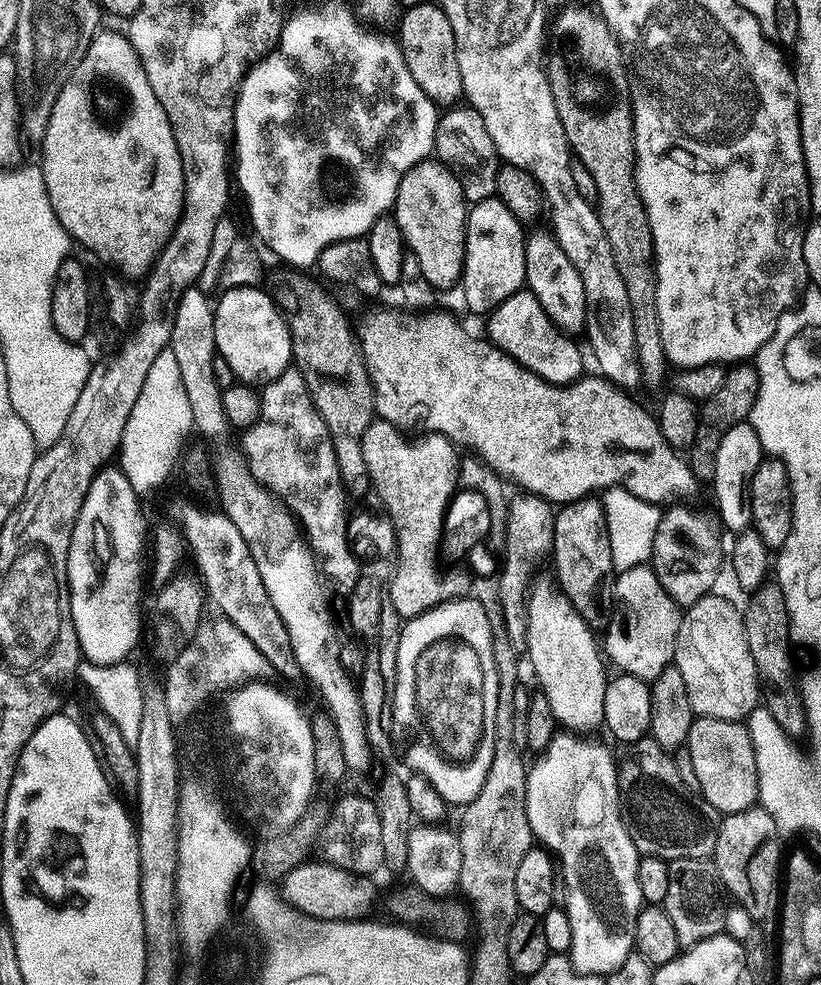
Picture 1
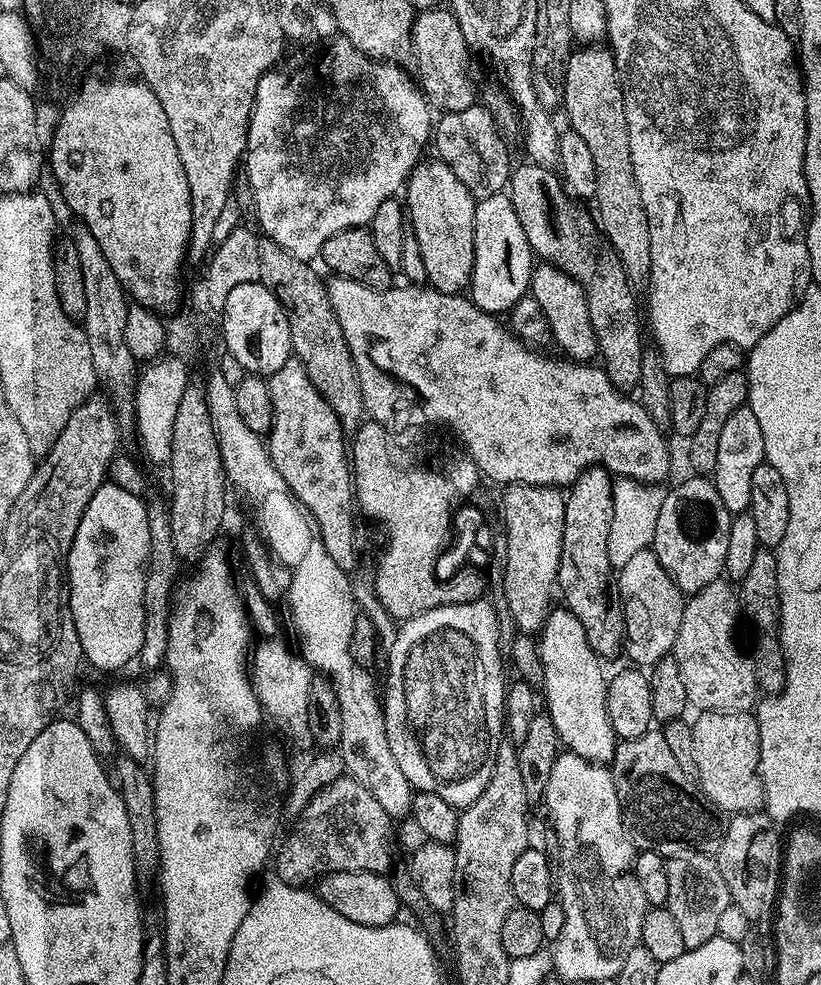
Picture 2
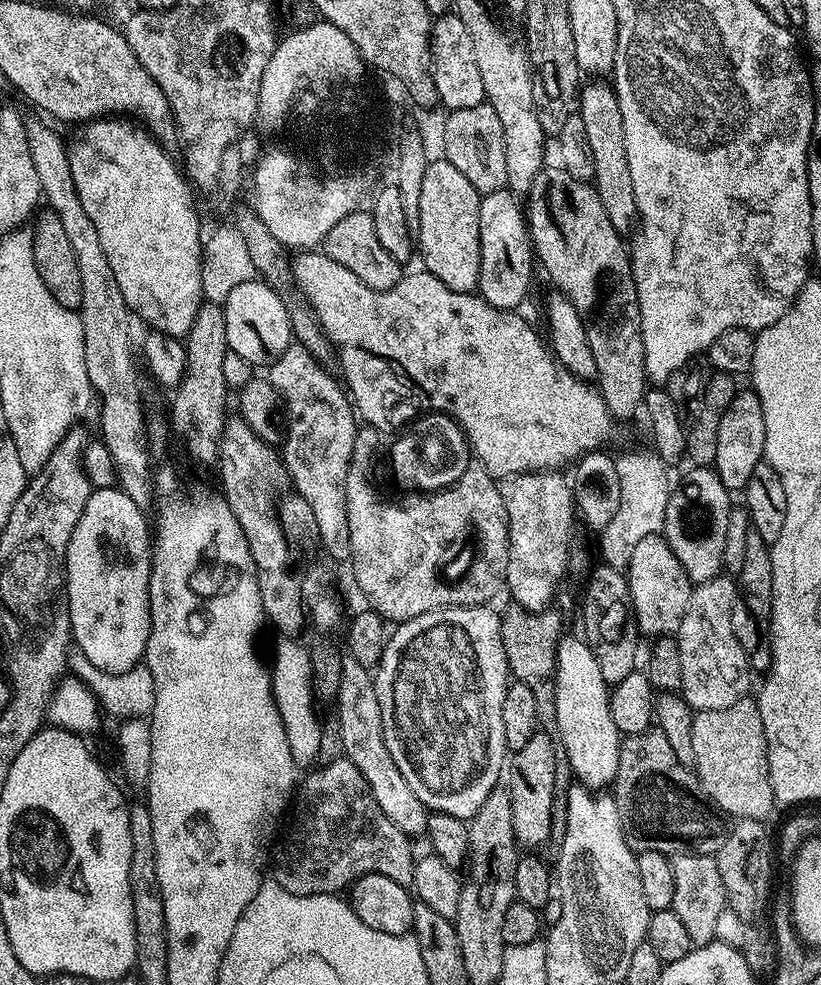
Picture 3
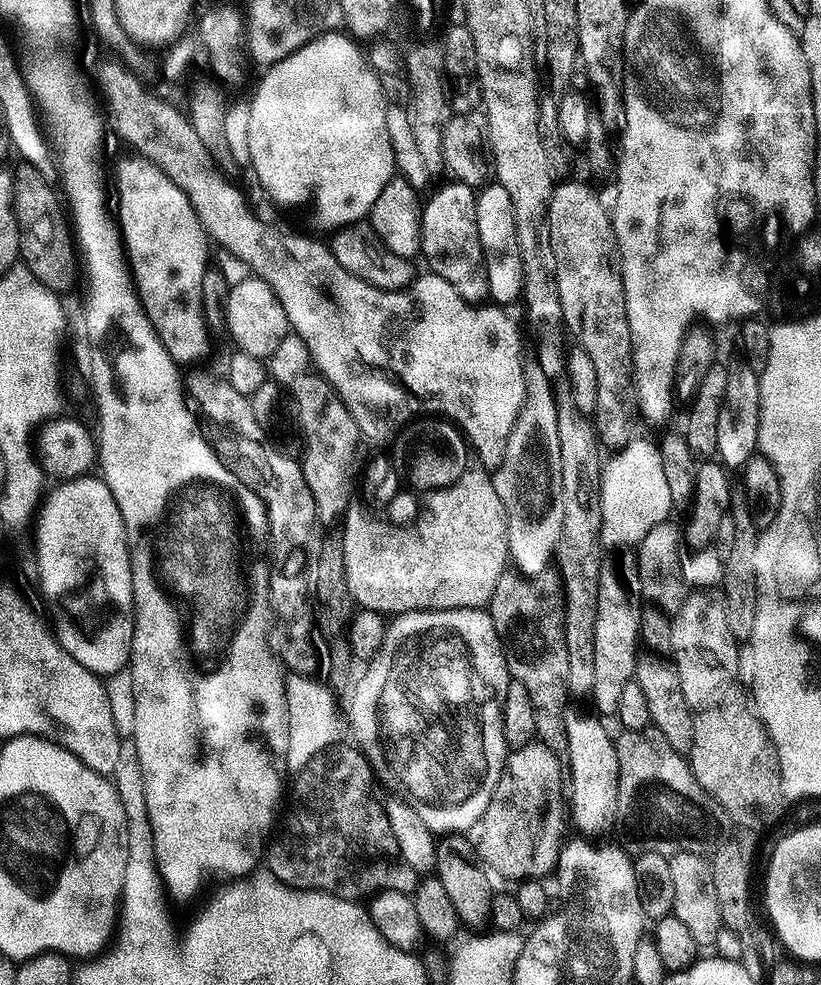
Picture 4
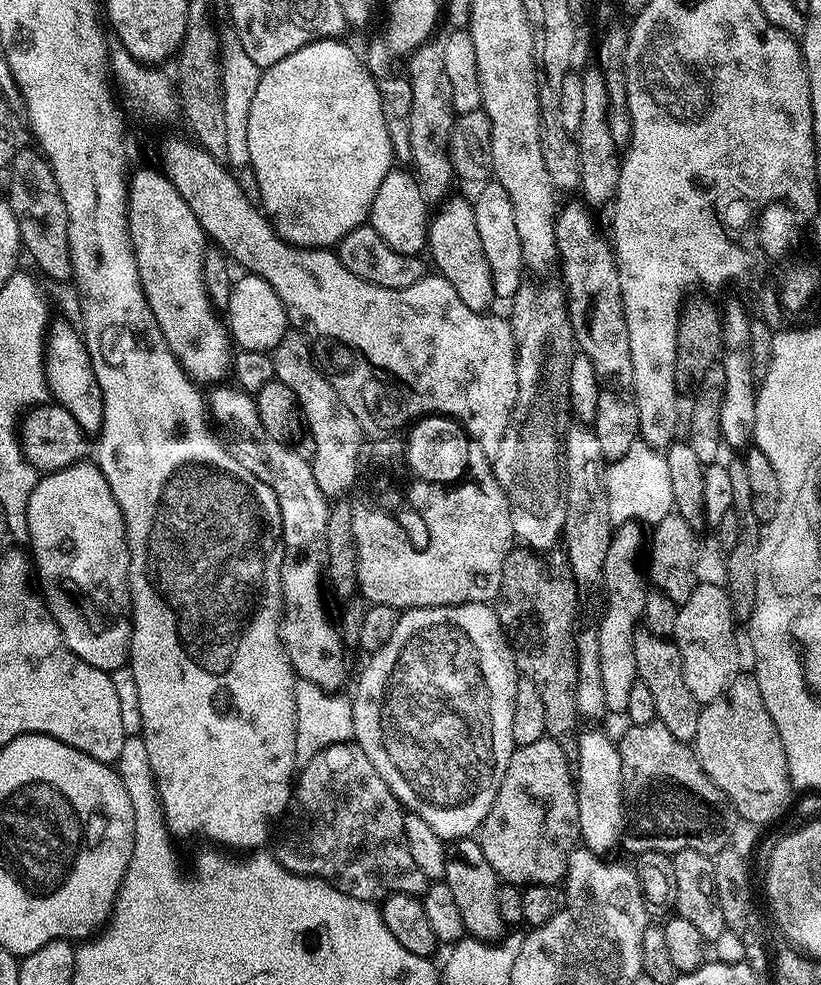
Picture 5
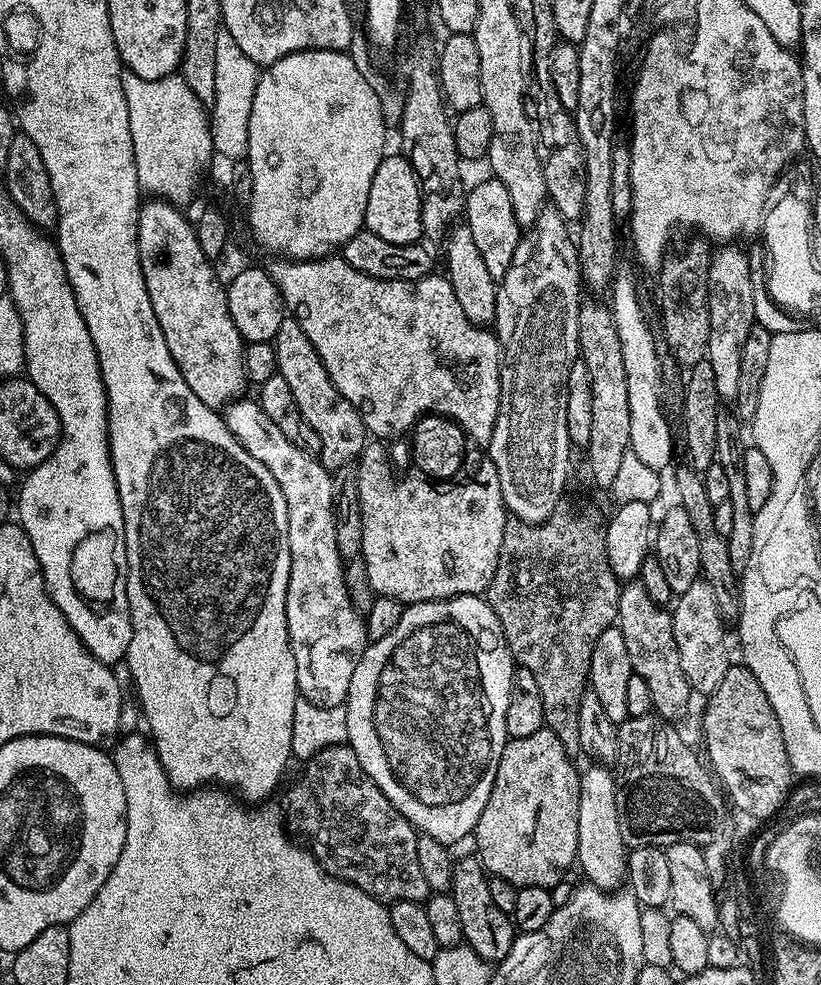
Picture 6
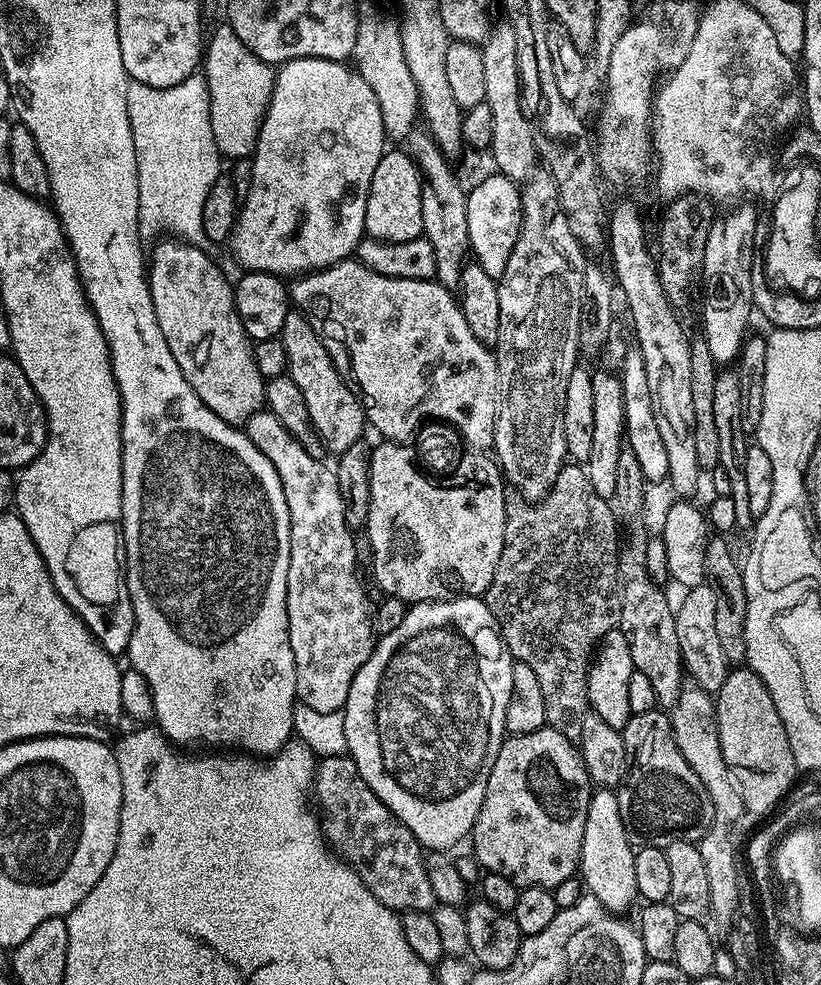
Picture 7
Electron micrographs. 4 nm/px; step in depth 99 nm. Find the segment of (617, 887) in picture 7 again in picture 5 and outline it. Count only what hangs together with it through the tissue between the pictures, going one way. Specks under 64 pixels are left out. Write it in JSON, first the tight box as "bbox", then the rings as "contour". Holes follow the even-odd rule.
{"bbox":[578,732,624,858],"contour":[[[600,732],[579,733],[578,795],[580,797],[580,840],[588,851],[601,858],[607,857],[612,844],[623,834],[624,794],[620,783],[620,749],[606,740]]]}

